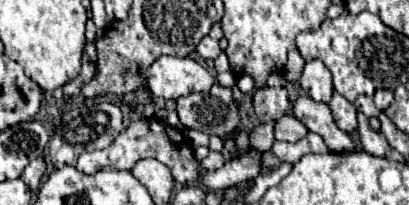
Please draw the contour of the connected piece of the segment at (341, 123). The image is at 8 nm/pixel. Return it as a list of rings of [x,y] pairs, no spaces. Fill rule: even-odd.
[[[335,92],[333,98],[331,98],[329,108],[331,108],[333,118],[335,118],[335,122],[341,130],[345,130],[349,134],[357,130],[357,110],[349,100],[345,100],[341,94]]]

